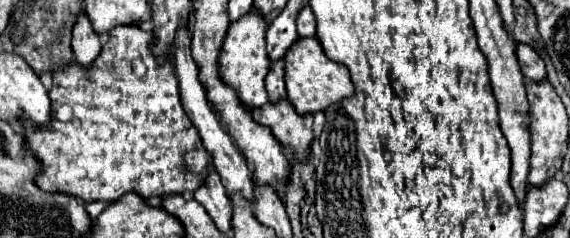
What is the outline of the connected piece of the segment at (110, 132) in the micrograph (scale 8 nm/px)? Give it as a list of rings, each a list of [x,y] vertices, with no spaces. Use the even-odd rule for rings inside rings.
[[[119,26],[111,30],[109,40],[103,44],[103,50],[93,66],[69,66],[53,72],[53,88],[49,90],[51,110],[55,114],[61,104],[69,104],[73,108],[73,118],[69,122],[53,118],[51,126],[33,126],[33,130],[31,124],[23,124],[27,148],[43,162],[43,172],[35,178],[43,190],[59,190],[73,194],[83,202],[91,202],[117,200],[125,192],[137,192],[143,198],[183,194],[185,190],[193,192],[205,184],[213,158],[203,148],[197,128],[191,124],[181,106],[173,60],[167,58],[159,64],[151,50],[153,42],[155,36],[151,32],[143,32],[137,26]],[[135,60],[145,64],[145,74],[137,76],[133,72]]]

